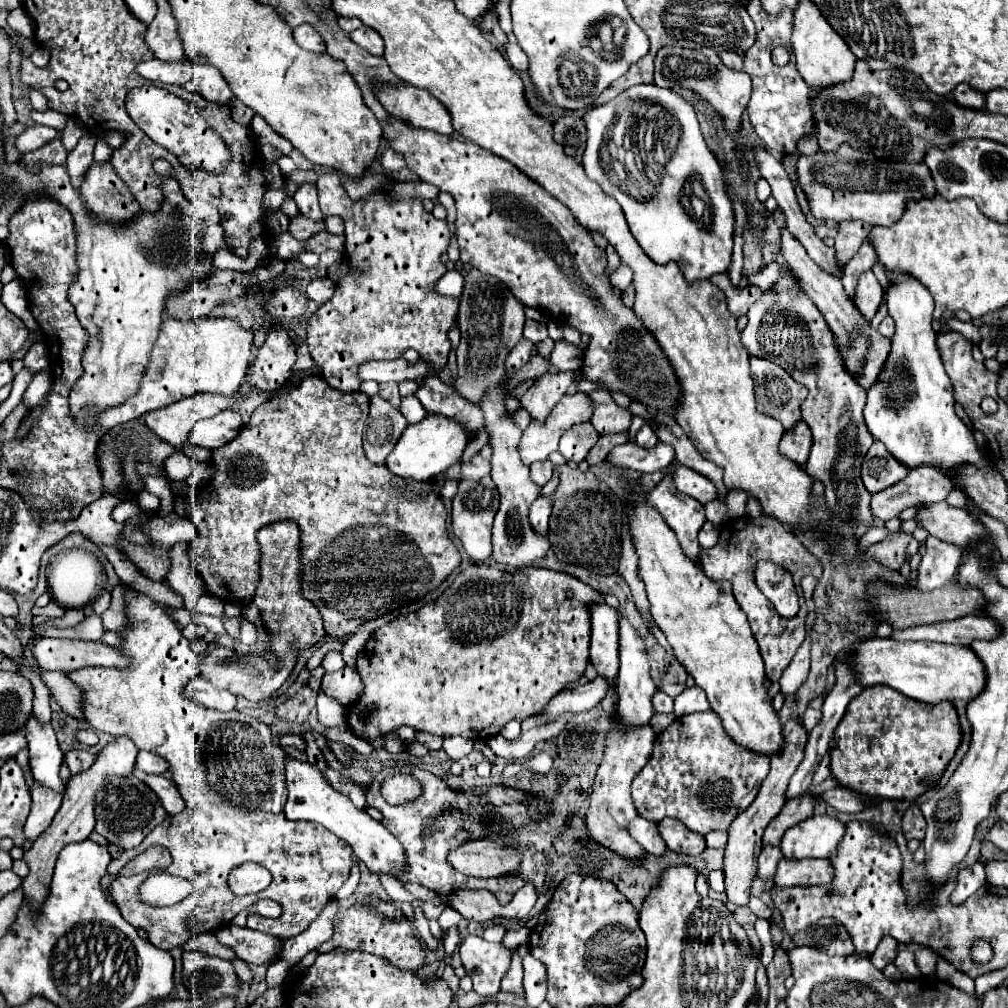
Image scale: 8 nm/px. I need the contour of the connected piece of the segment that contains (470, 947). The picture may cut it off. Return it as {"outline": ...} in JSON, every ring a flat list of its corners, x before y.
{"outline":[[469,935,463,939,459,953,467,975,473,979,473,991,485,997,499,993,499,983,509,971,511,951,503,943,489,943,483,937]]}

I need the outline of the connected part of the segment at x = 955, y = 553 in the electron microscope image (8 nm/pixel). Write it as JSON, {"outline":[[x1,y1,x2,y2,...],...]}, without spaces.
{"outline":[[929,535,925,541,925,553,917,567,917,587,921,591,931,591,955,579,959,573,961,555,963,549,959,549,957,545]]}

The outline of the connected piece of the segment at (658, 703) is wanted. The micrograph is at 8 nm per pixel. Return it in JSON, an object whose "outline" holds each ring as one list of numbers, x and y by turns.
{"outline":[[657,691,653,697,653,709,655,713,673,713,673,699,667,693]]}

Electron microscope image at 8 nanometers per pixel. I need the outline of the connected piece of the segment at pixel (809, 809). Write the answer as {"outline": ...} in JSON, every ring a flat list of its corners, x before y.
{"outline":[[803,793,799,797,793,797,789,799,781,813,767,825,765,829,765,835,763,835,763,843,771,843,771,845,779,845,783,833,797,825,799,821,807,819,813,815,813,807,815,807,815,797,811,793]]}

